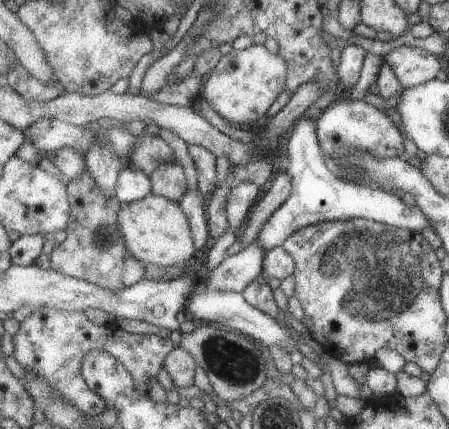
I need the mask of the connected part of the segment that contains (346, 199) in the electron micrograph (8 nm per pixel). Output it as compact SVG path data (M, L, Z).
M302 116L293 125L291 136L285 144L288 154L288 169L285 173L291 177L291 194L261 224L253 240L260 245L264 253L273 247L281 247L283 241L293 231L323 221L371 219L395 228L402 228L405 233L410 231L419 233L426 226L430 226L417 206L412 208L405 205L397 195L381 188L373 188L335 176L325 166L325 156L318 143L313 120Z

